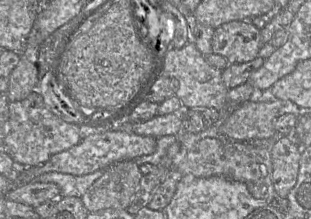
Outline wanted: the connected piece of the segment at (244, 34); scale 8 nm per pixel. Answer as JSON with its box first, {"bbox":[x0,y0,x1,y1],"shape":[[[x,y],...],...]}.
{"bbox":[211,20,260,64],"shape":[[[250,20],[224,23],[215,29],[211,39],[212,53],[225,57],[229,64],[255,59],[260,47],[260,29]]]}

